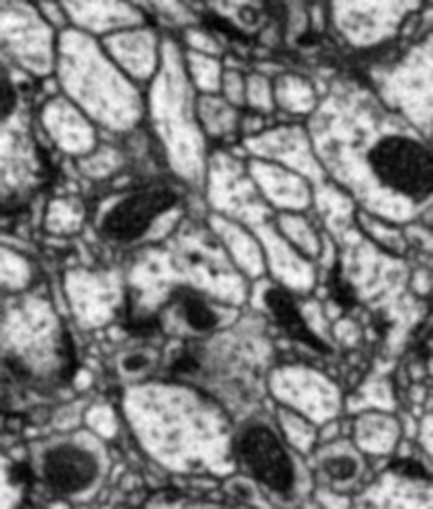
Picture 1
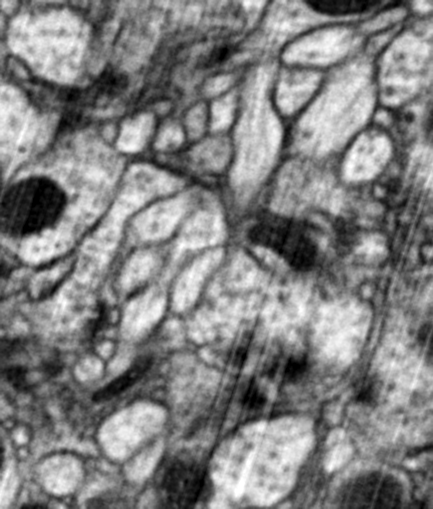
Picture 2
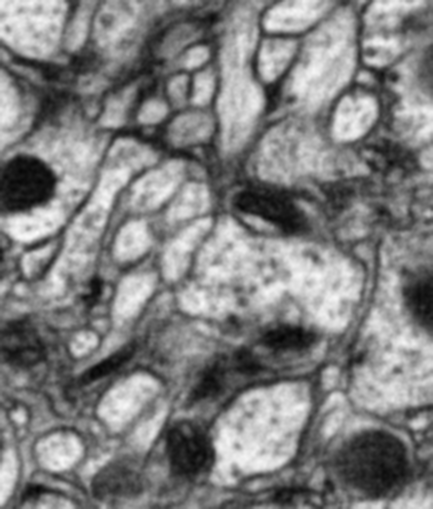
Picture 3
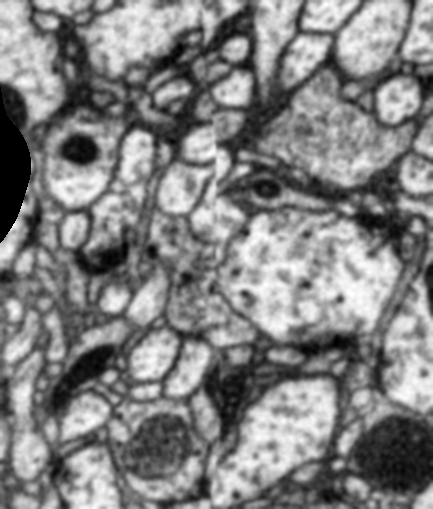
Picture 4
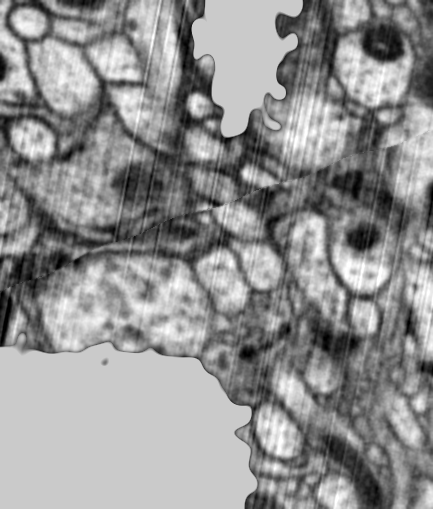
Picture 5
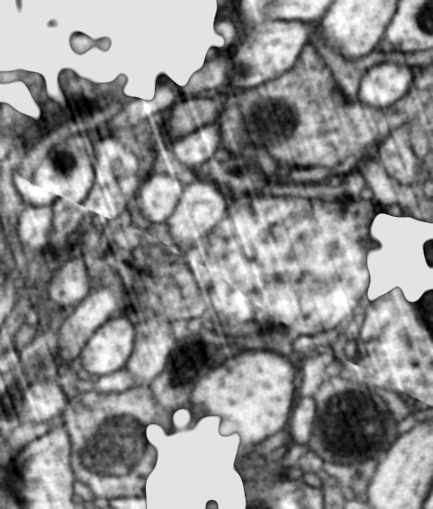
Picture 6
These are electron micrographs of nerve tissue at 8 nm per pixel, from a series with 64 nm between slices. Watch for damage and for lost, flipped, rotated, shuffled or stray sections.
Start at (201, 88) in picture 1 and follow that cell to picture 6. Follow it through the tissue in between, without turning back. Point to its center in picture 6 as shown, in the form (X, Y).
(206, 77)

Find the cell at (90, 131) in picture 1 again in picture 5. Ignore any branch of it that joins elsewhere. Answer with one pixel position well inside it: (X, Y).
(37, 144)

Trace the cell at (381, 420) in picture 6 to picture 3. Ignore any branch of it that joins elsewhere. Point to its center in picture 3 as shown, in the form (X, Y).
(370, 458)

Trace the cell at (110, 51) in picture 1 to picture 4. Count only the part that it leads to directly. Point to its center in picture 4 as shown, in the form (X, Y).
(309, 52)

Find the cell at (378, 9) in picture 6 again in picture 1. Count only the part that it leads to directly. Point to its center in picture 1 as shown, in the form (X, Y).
(110, 100)

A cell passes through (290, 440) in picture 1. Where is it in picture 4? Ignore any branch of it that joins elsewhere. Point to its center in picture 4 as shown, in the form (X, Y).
(195, 356)

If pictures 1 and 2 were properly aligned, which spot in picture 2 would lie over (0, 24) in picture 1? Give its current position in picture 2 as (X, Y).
(429, 55)

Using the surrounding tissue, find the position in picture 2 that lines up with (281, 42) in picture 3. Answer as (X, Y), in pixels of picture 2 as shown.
(300, 76)

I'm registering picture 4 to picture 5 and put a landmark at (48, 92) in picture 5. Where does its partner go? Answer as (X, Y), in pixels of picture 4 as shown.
(388, 48)

